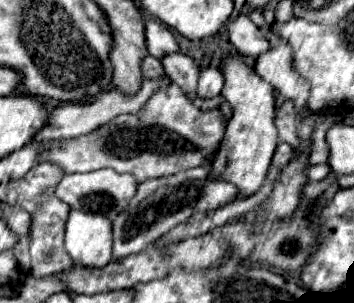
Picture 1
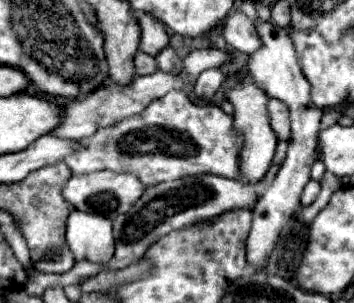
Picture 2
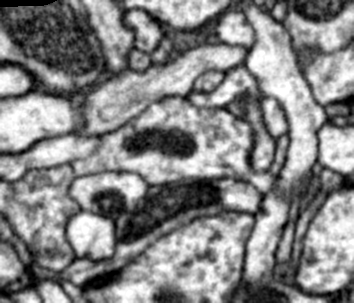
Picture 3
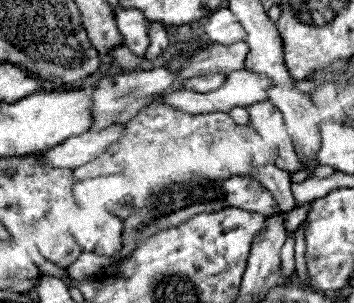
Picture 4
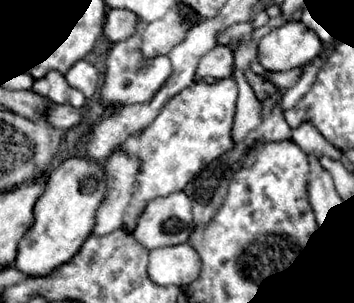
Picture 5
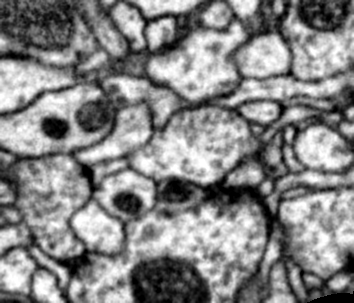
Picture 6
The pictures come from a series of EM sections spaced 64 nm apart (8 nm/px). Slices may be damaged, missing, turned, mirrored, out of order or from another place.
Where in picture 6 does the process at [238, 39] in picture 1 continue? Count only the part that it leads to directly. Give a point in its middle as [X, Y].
[216, 15]

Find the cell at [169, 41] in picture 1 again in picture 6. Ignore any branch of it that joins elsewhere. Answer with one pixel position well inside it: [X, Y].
[128, 20]

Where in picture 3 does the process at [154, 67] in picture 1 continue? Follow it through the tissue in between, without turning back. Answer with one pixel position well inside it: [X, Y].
[138, 61]

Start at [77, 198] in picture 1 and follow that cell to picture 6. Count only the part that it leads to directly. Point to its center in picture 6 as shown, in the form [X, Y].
[126, 196]

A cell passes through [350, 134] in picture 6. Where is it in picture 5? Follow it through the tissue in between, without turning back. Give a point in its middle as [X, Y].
[292, 1]

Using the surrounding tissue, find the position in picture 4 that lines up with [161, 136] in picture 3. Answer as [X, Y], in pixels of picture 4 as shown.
[157, 138]

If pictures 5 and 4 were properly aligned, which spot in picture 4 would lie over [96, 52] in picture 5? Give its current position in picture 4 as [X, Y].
[182, 25]

